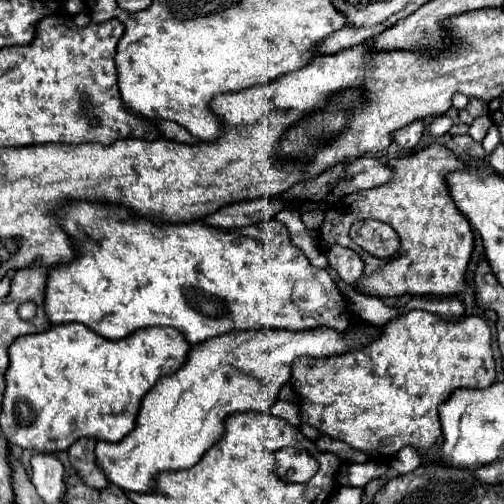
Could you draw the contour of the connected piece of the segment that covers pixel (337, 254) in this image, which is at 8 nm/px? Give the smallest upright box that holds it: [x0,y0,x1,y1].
[328,246,364,284]

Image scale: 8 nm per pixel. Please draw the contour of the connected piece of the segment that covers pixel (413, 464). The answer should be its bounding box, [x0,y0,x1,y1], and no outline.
[390,448,420,474]

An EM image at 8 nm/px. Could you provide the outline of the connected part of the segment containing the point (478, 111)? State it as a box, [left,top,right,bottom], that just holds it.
[460,98,488,124]

